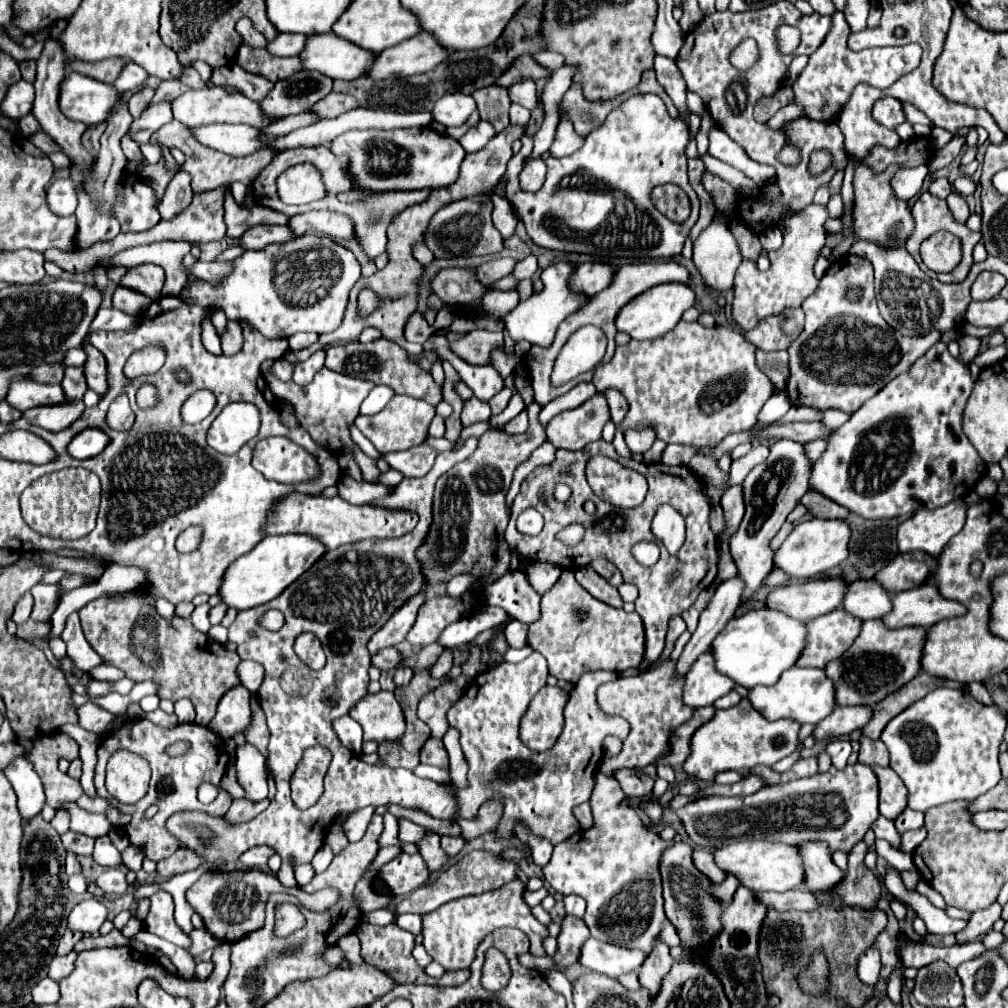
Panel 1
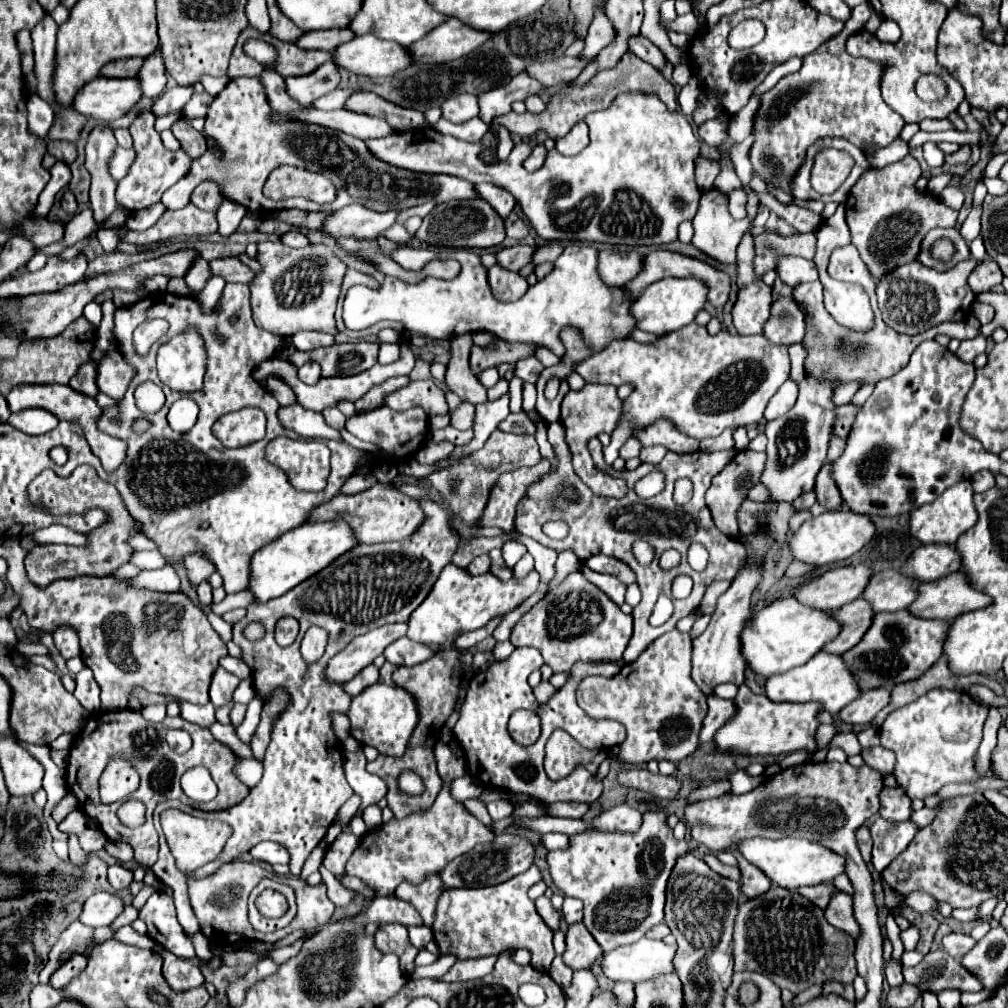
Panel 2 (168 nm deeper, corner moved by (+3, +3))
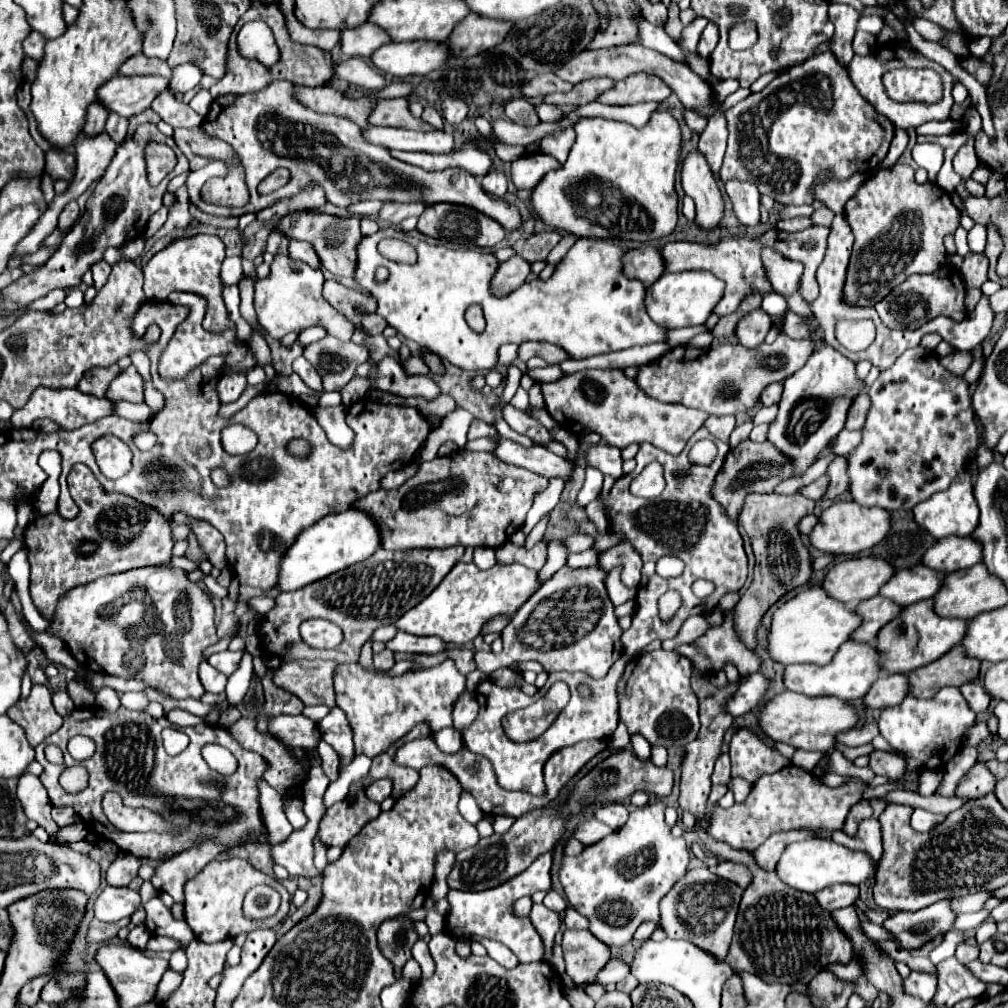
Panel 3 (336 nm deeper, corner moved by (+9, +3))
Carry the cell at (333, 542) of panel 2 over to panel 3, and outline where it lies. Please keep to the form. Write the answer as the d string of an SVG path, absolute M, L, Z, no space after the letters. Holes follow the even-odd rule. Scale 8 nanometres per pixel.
M350 508L346 512L330 514L322 518L322 522L316 522L314 526L306 528L294 546L286 552L286 558L282 558L282 570L280 570L280 590L298 590L304 588L316 580L322 580L334 572L340 572L348 566L354 566L358 562L364 562L380 548L380 530L378 524L370 514L358 508Z

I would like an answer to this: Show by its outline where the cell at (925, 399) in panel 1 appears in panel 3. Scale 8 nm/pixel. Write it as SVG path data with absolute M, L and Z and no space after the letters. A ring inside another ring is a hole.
M916 346L916 348L906 350L888 370L880 372L878 380L868 388L868 394L870 394L870 398L872 398L872 408L870 408L868 420L866 420L866 424L864 424L864 428L862 428L864 438L862 438L860 446L854 448L854 450L848 454L848 474L850 474L850 480L852 480L852 484L850 484L850 494L852 494L854 502L858 502L860 506L882 506L882 508L886 508L886 510L890 510L890 512L892 512L892 510L900 510L900 508L912 510L918 502L930 498L930 494L934 494L934 492L938 492L938 490L946 490L946 488L950 486L950 482L956 478L958 470L968 464L968 454L970 454L972 450L976 450L976 446L978 446L976 426L974 426L972 410L970 410L968 384L962 380L962 376L954 378L954 374L950 374L946 368L942 368L934 350L926 350L926 348L922 348L922 346Z

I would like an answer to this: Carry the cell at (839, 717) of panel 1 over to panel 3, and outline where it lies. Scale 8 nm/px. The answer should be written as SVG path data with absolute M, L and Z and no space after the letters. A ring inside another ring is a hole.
M882 674L874 688L866 694L866 706L870 708L886 708L896 706L908 696L908 676L906 674Z

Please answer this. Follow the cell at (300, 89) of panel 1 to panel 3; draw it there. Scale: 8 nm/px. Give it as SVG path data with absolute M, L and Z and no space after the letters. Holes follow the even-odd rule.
M348 58L342 64L338 64L336 74L340 80L346 80L354 86L360 86L362 90L374 92L374 90L382 90L386 86L384 78L364 60L364 58Z

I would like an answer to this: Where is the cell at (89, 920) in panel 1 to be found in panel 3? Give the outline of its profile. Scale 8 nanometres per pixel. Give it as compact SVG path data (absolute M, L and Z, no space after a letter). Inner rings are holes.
M106 886L94 904L94 914L98 920L116 922L130 918L142 906L140 894L132 888L114 888Z

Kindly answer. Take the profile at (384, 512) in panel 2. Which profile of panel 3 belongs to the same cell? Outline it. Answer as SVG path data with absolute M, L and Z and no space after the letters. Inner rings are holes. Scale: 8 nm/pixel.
M456 450L456 452L452 452L452 456L444 456L444 458L438 456L438 458L430 460L430 462L420 464L418 474L416 474L414 478L410 478L410 480L408 480L404 486L400 486L398 490L378 490L378 492L374 492L374 494L368 494L366 498L362 498L362 502L354 502L354 508L362 508L362 510L370 512L370 514L376 518L376 522L378 522L378 526L380 526L380 530L382 530L382 548L386 548L386 550L398 552L398 550L412 550L412 548L448 548L448 546L456 546L456 544L472 546L472 548L476 548L476 546L498 548L498 546L506 544L508 538L510 538L518 528L522 528L522 524L524 524L524 520L526 520L526 512L532 508L534 496L536 496L538 492L546 490L546 486L548 486L548 480L542 478L540 474L534 474L534 472L530 472L530 470L526 470L526 468L518 468L518 466L506 464L506 462L498 460L492 452Z

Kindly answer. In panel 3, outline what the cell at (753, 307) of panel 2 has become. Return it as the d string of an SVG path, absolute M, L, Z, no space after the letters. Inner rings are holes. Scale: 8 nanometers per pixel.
M760 308L738 322L736 336L738 336L738 342L742 342L742 346L746 346L748 350L754 350L764 342L770 328L772 328L772 318Z

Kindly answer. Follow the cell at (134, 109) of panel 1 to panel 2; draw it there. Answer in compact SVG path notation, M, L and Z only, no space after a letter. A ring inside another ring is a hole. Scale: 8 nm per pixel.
M142 110L140 114L136 114L136 118L132 120L128 130L134 138L134 150L138 152L138 156L136 156L136 162L132 164L132 170L128 172L128 176L118 182L116 200L118 200L118 204L126 206L128 210L142 210L142 208L148 208L148 206L160 202L160 196L164 194L164 190L168 190L172 184L176 184L188 172L192 158L184 150L170 152L164 148L160 134L154 130L154 114L150 110Z

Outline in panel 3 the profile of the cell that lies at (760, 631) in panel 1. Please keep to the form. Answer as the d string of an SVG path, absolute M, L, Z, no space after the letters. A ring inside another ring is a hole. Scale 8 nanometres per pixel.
M810 586L796 594L792 600L784 602L772 620L772 628L768 634L770 640L770 656L780 664L828 664L838 648L850 640L852 632L862 624L860 614L846 608L840 600L828 596L824 588Z

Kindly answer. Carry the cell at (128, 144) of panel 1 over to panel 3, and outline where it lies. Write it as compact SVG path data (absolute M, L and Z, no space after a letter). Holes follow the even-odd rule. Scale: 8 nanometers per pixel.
M112 112L108 122L106 122L106 132L114 138L116 144L122 144L126 134L128 134L128 118L122 118L122 116Z

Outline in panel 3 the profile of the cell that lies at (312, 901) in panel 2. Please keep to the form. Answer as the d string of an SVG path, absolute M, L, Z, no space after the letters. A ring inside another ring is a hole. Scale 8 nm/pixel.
M228 858L228 860L208 862L202 872L198 872L194 878L190 878L186 882L184 892L186 892L184 920L192 928L196 938L202 940L202 942L220 942L220 940L226 940L226 938L234 938L234 936L238 936L242 932L252 932L252 930L256 929L272 929L286 918L288 908L290 908L288 890L276 878L258 872L256 868L250 866L248 860L242 860L242 858ZM258 884L274 886L274 890L280 892L282 902L280 902L280 910L274 914L274 918L254 922L254 920L248 920L244 916L242 902L244 902L246 892L250 888L258 886ZM220 926L232 926L232 930L220 930Z

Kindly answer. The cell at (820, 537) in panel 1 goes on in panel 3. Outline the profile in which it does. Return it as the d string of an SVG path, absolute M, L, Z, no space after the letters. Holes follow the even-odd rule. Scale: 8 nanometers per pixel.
M834 502L830 508L822 512L820 522L810 532L810 544L828 554L852 556L882 542L882 538L890 532L890 526L892 526L892 514L884 508L878 506L866 508L856 502Z

